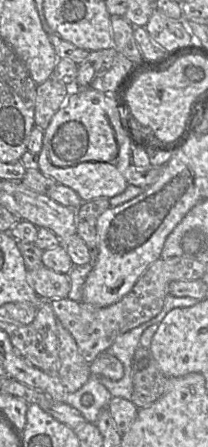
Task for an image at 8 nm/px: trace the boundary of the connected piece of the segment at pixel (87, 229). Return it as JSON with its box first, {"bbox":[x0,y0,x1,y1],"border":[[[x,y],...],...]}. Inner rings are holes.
{"bbox":[76,198,111,250],"border":[[[97,198],[83,203],[76,209],[76,234],[79,235],[90,250],[97,249],[97,219],[111,208],[108,198]]]}

